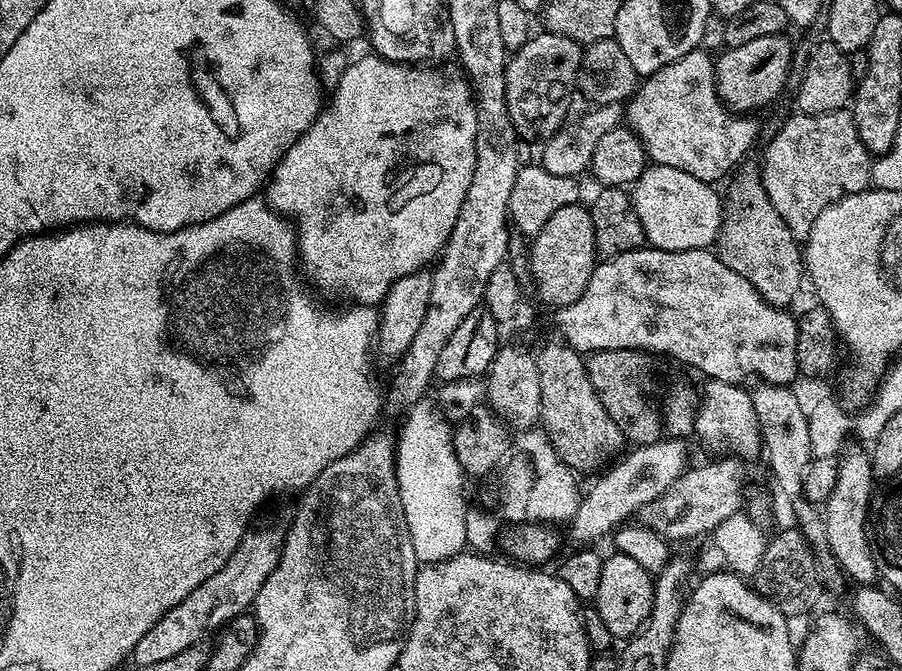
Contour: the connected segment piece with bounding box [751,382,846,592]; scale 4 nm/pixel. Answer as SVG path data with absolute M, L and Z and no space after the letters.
M760 382L751 389L752 401L754 402L754 414L758 414L758 422L762 429L762 448L768 451L768 468L776 479L776 484L788 496L797 496L792 504L792 512L796 515L795 527L800 529L804 539L808 541L811 549L816 554L820 578L825 589L832 592L839 590L846 584L846 577L836 565L832 551L828 549L826 542L826 526L821 509L803 498L804 487L802 486L802 474L806 474L806 466L813 460L810 446L808 413L805 405L800 405L800 400L791 391L791 387L782 384L769 384Z

